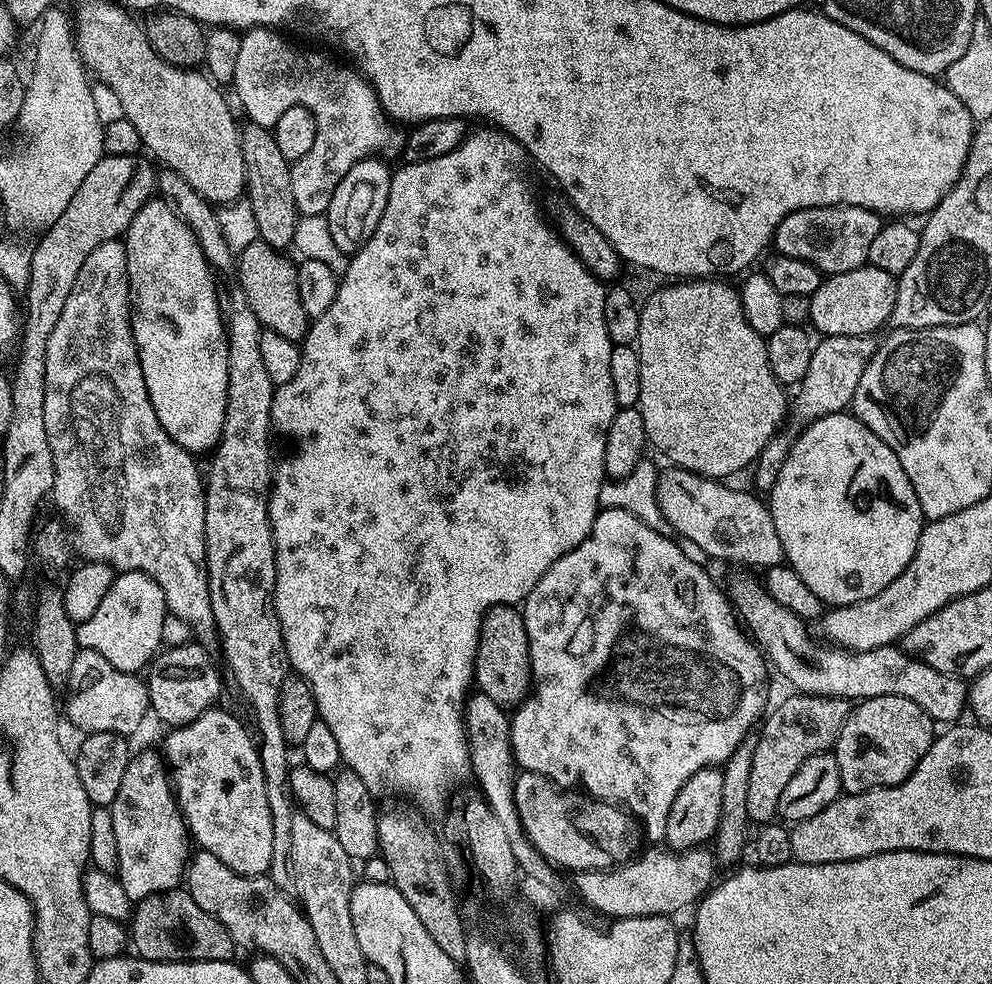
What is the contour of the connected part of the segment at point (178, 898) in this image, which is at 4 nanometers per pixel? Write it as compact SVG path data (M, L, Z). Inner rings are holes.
M172 888L169 892L155 892L139 901L130 917L130 944L145 962L169 960L172 964L194 960L232 960L238 945L230 938L226 926L218 922L187 890Z

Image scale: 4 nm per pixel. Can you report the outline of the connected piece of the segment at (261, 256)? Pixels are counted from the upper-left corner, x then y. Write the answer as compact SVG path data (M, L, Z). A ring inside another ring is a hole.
M256 239L238 252L234 272L240 275L238 288L244 292L261 325L269 332L282 334L282 338L300 342L308 335L310 318L302 310L302 298L298 298L297 265L284 256L287 255L283 251L271 248L265 240Z

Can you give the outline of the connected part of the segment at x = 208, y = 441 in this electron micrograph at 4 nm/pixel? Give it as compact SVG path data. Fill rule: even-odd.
M151 198L141 209L134 214L133 221L130 222L128 231L123 237L124 249L126 250L126 266L128 267L128 290L130 293L130 303L132 306L132 333L136 348L140 352L140 365L142 374L146 378L146 390L150 402L154 406L154 414L158 414L158 422L162 422L162 428L178 442L188 452L193 454L207 453L215 449L220 442L220 435L223 430L223 419L226 418L227 406L227 360L228 360L228 338L225 332L225 317L220 316L220 300L216 297L216 284L212 281L213 269L200 249L199 242L196 241L190 226L170 210L170 206L161 198Z

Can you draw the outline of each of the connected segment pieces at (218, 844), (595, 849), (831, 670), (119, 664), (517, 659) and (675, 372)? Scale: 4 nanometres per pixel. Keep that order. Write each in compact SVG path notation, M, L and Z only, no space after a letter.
M220 707L208 708L194 722L173 727L164 740L162 755L170 769L176 801L180 803L191 839L195 843L197 840L203 851L226 862L230 870L244 876L262 876L270 866L270 854L274 854L274 826L270 826L270 802L266 802L260 750L249 725Z
M521 771L516 777L514 802L526 838L538 854L557 869L569 868L569 873L575 874L615 868L618 864L628 863L637 851L638 828L625 809L615 804L605 804L602 800L593 800L591 796L576 790L557 788L542 774Z
M744 570L737 572L740 573L726 584L726 594L765 661L773 669L776 667L796 687L793 689L797 693L805 696L837 696L849 702L879 696L901 696L922 706L933 722L956 722L966 712L969 685L961 677L942 674L926 666L924 660L909 656L900 646L887 644L878 650L850 652L847 648L837 648L819 639L811 640L808 637L809 625L805 621L786 610L786 606L778 606L757 577L755 580L747 576L752 574Z
M120 572L116 581L110 586L110 590L106 590L98 610L94 610L91 618L86 618L86 622L78 625L76 637L81 649L89 648L94 650L94 654L102 654L102 658L106 658L110 666L123 672L139 673L147 669L157 653L161 651L162 622L167 615L169 615L168 603L162 594L162 586L158 586L154 578L150 578L144 572Z
M499 604L482 618L476 647L474 684L479 692L505 710L515 709L516 705L527 698L532 687L532 663L524 613L519 607Z
M688 278L683 282L668 282L665 288L660 288L656 293L653 294L652 297L649 298L648 301L643 301L640 304L640 321L638 322L638 334L636 335L635 347L638 349L640 354L640 365L642 366L642 390L640 391L640 402L639 402L639 410L642 414L642 422L646 426L646 440L649 445L652 444L657 448L658 451L661 452L662 455L668 459L667 463L669 465L685 468L686 470L690 470L694 474L698 474L699 476L710 476L713 478L728 478L724 476L732 476L735 472L740 472L744 467L755 465L756 460L762 454L762 450L766 446L766 442L770 442L770 438L774 438L777 432L781 429L782 424L780 422L789 415L790 412L790 396L787 392L785 385L782 385L778 382L778 378L774 378L774 370L770 370L770 362L766 358L766 340L765 337L759 336L754 330L754 326L750 326L750 322L746 322L746 314L742 310L742 302L740 301L740 293L737 291L735 287L731 288L731 283L725 282L720 278Z

